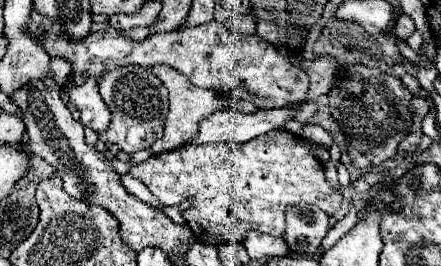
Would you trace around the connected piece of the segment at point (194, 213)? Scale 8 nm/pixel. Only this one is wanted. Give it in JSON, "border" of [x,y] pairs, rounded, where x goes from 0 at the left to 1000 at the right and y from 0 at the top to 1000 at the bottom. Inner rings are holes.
{"border":[[[619,489],[556,541],[420,541],[406,564],[351,579],[338,602],[297,624],[293,654],[320,677],[347,737],[379,774],[401,774],[420,744],[433,744],[438,767],[415,797],[415,820],[447,910],[483,925],[546,910],[565,865],[642,887],[646,782],[655,767],[719,767],[746,812],[773,774],[773,722],[751,714],[728,609],[705,579],[705,556],[683,511],[651,489]]]}

